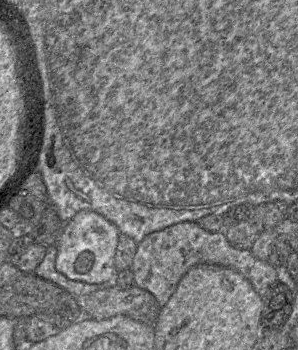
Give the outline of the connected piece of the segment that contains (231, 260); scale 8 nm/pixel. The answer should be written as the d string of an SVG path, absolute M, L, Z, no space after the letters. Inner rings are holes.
M181 222L161 231L147 235L137 247L132 263L135 285L149 291L163 307L187 271L198 264L214 264L241 273L252 284L256 292L265 296L272 284L278 280L278 270L268 261L254 257L251 250L232 246L224 232L209 232L198 222Z

